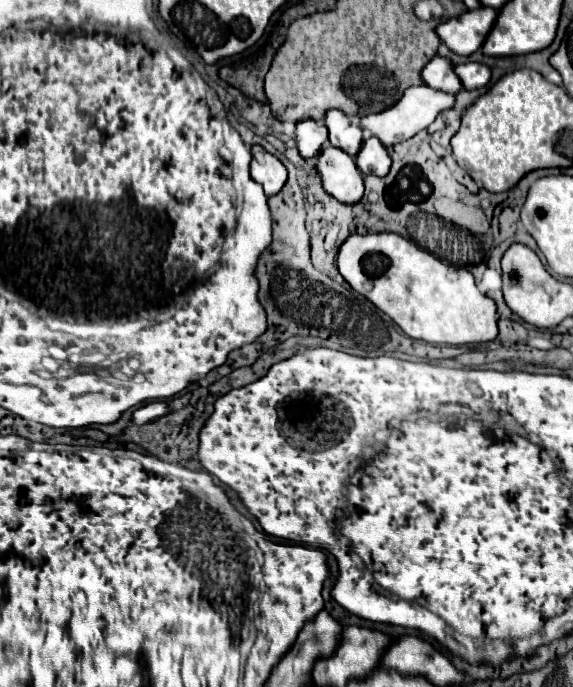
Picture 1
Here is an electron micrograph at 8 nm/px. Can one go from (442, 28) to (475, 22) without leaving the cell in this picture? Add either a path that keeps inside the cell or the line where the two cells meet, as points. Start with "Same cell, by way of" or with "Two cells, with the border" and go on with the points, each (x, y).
Same cell, by way of (468, 25)

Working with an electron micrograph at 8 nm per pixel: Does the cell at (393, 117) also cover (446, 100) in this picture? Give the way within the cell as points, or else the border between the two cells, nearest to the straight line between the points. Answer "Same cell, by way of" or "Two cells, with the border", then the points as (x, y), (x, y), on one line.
Same cell, by way of (419, 107)

